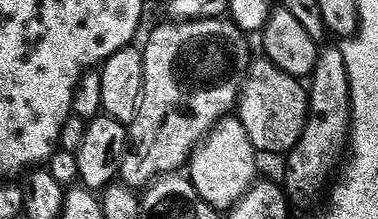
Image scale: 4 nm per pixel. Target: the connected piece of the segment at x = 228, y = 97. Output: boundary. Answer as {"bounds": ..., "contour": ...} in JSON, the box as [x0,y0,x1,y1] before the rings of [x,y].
{"bounds":[119,17,251,189],"contour":[[[206,17],[168,22],[155,28],[149,40],[143,43],[145,80],[141,103],[131,124],[131,150],[125,156],[119,176],[124,186],[134,189],[148,188],[153,180],[180,172],[188,164],[193,152],[201,146],[213,126],[226,118],[232,107],[234,110],[238,106],[241,86],[251,66],[246,32],[241,31],[232,18]]]}

